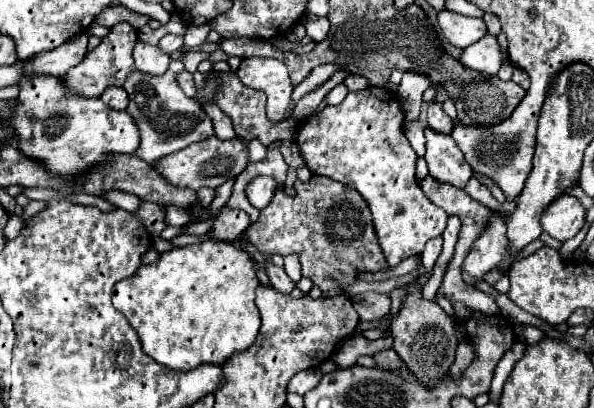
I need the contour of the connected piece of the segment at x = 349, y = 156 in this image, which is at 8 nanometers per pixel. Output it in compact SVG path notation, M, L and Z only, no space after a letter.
M367 88L349 92L339 106L327 106L319 116L297 128L297 146L311 172L351 186L367 200L389 266L421 254L425 242L441 236L447 222L447 214L415 182L417 156L403 134L403 118L395 92Z

